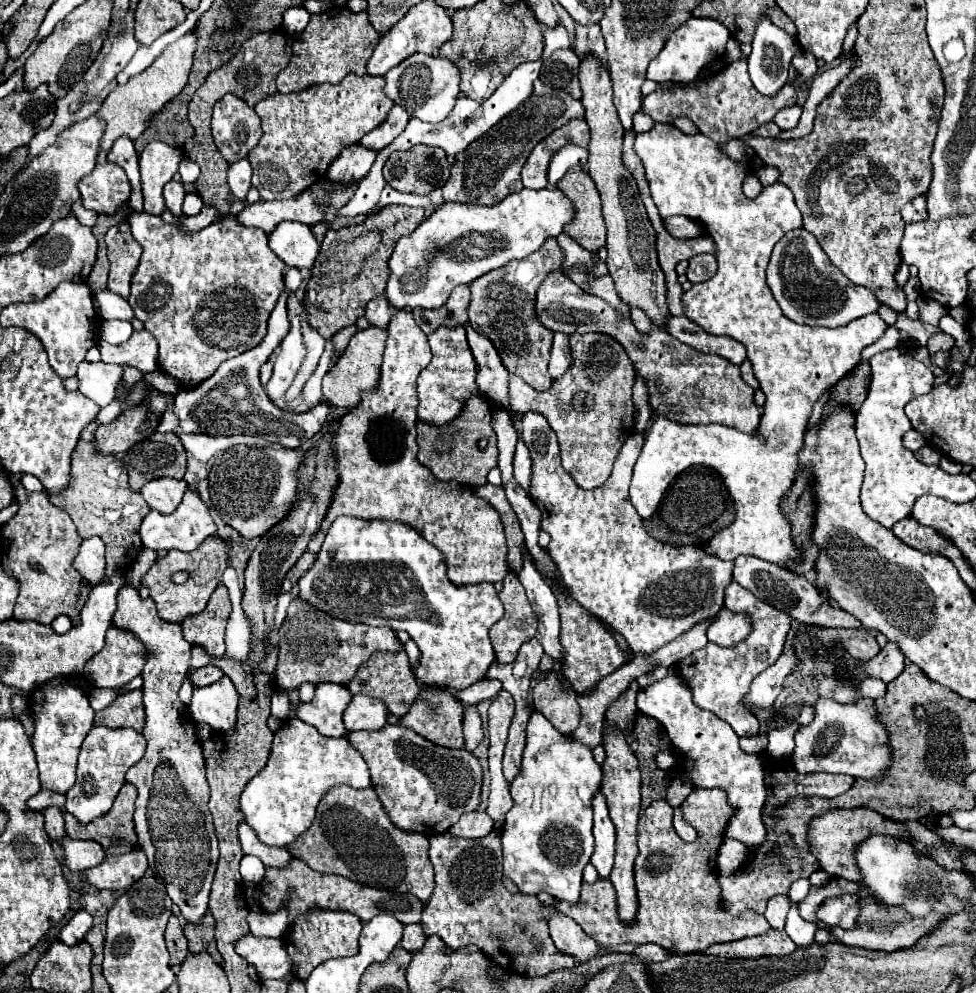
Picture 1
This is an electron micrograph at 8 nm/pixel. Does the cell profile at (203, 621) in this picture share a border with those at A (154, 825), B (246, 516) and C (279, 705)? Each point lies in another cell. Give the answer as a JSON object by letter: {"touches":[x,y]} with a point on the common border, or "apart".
{"A":{"touches":[184,637]},"B":"apart","C":"apart"}

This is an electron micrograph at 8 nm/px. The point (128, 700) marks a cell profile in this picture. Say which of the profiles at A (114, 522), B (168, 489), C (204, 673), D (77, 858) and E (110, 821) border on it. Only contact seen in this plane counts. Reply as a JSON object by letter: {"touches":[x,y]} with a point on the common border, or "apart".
{"A":"apart","B":"apart","C":"apart","D":"apart","E":"apart"}

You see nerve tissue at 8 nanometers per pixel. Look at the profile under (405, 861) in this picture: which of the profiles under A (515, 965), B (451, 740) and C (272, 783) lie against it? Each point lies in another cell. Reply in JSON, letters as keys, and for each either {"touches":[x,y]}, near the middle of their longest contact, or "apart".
{"A":{"touches":[432,869]},"B":"apart","C":{"touches":[321,800]}}

